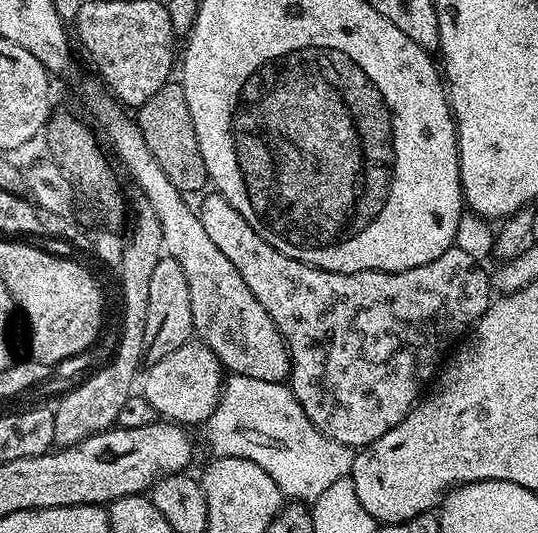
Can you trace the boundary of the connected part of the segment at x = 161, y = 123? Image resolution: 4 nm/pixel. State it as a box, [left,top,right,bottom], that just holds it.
[135,81,209,193]

